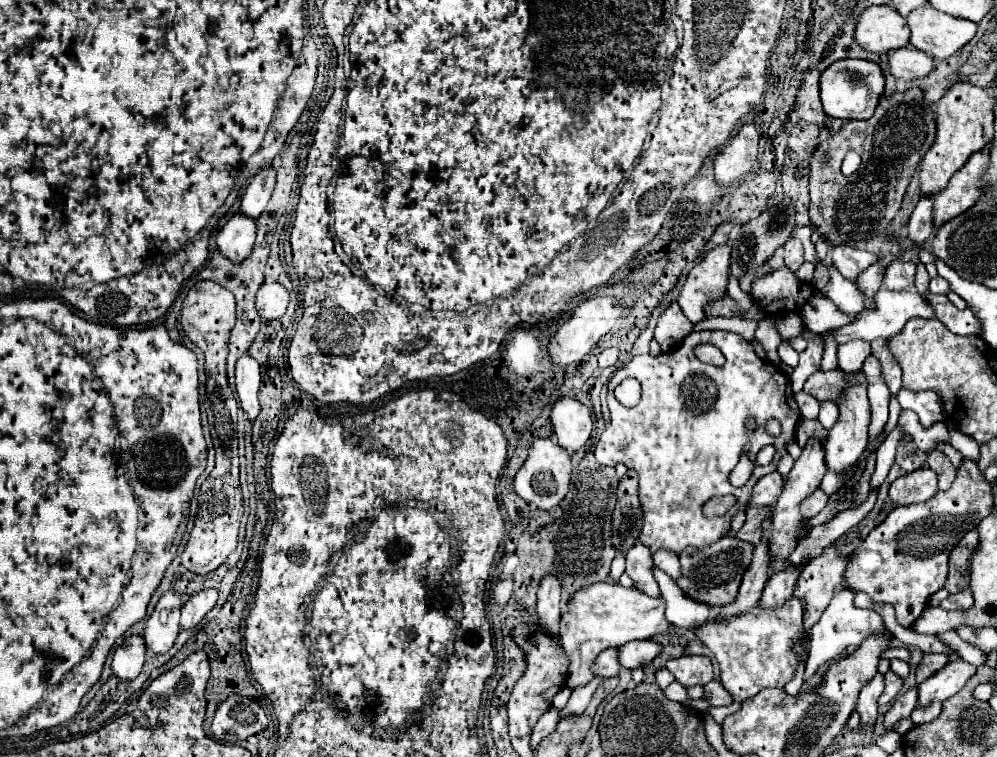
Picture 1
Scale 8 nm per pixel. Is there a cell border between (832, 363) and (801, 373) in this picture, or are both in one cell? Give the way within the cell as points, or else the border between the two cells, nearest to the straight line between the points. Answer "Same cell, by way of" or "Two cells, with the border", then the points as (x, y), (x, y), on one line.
Two cells, with the border (820, 370), (823, 354), (825, 348), (827, 348), (827, 339), (824, 334)

